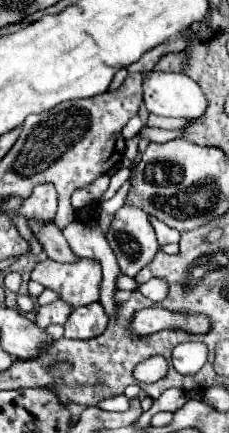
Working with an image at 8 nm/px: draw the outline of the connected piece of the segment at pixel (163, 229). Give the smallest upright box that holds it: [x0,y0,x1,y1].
[150,217,180,247]

